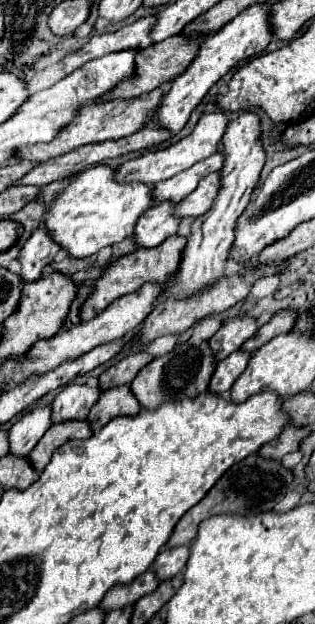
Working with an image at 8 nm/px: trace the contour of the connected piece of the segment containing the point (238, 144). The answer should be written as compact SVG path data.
M241 113L235 121L227 125L227 131L221 141L223 149L223 167L221 167L221 189L217 199L213 201L211 209L197 217L191 227L191 237L187 241L187 249L183 251L183 259L179 265L177 275L173 277L171 287L165 291L163 297L185 299L197 295L197 291L205 289L209 283L221 279L225 275L229 247L233 243L233 223L237 223L237 215L247 207L253 189L259 183L259 175L265 163L265 151L259 139L259 117L255 113Z

